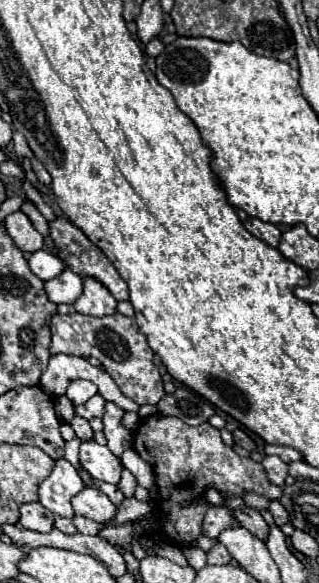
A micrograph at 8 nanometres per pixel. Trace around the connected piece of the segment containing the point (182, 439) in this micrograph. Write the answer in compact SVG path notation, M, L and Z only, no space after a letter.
M154 413L140 419L138 429L134 431L132 447L146 463L152 465L158 487L154 511L154 517L158 519L158 529L138 537L146 555L156 555L154 549L146 545L148 541L162 543L162 539L166 539L174 547L198 547L198 537L200 533L204 535L204 515L208 507L212 507L208 501L198 503L198 499L204 497L208 487L218 491L224 501L228 501L230 497L244 497L250 491L266 497L268 501L282 497L282 487L270 483L262 463L256 463L250 457L240 457L238 453L234 453L234 449L222 441L220 431L210 423L190 427L178 417Z

